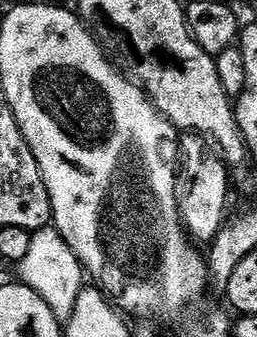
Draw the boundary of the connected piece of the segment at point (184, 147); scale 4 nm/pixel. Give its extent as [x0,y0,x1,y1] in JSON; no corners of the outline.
[179,133,231,245]

